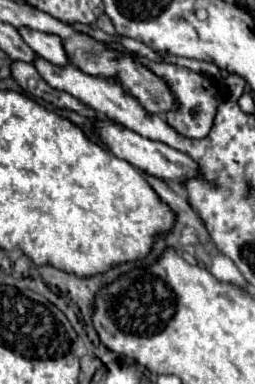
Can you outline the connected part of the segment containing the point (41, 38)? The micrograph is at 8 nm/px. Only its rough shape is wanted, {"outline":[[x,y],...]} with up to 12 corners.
{"outline":[[18,29],[38,57],[66,67],[66,49],[58,35]]}

